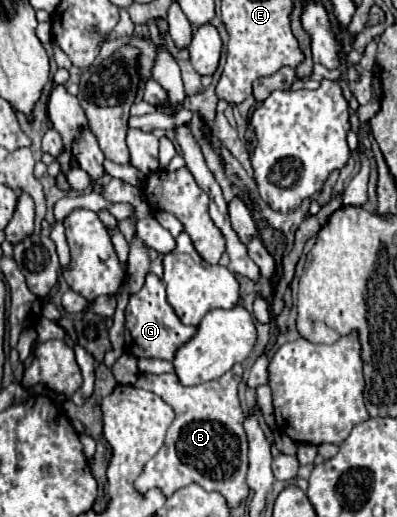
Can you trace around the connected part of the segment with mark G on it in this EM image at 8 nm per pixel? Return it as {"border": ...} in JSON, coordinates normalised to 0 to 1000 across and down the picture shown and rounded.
{"border":[[[373,528],[363,555],[327,574],[322,594],[317,594],[317,629],[312,629],[312,660],[317,660],[312,675],[317,675],[317,683],[327,683],[348,694],[388,691],[388,694],[433,698],[438,683],[474,656],[484,656],[494,640],[499,640],[494,632],[474,632],[448,617],[433,590],[418,582],[413,547],[388,528]]]}

